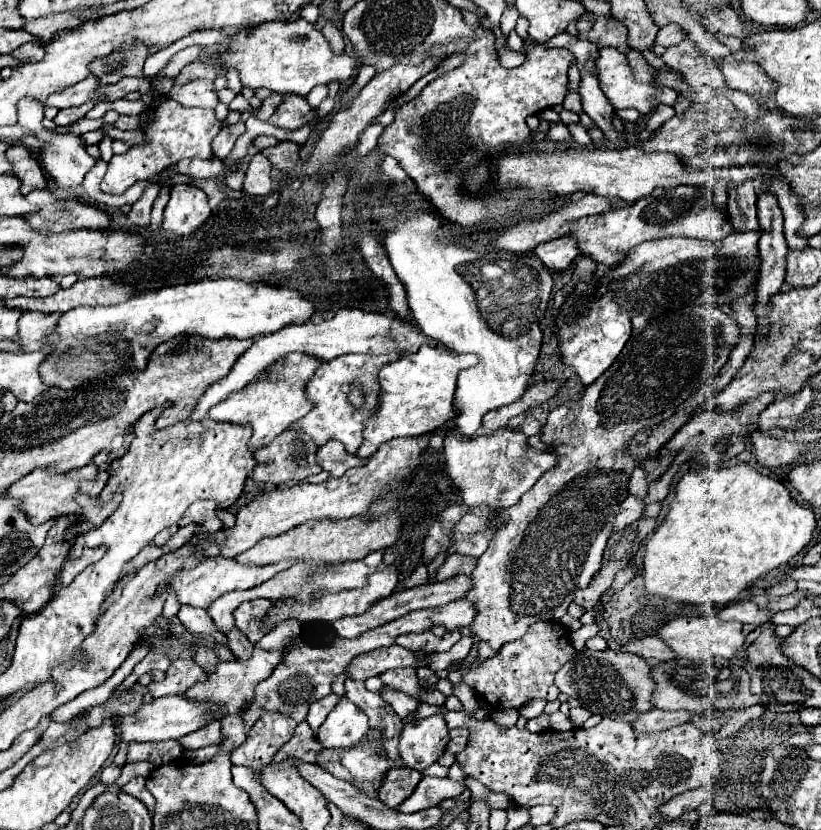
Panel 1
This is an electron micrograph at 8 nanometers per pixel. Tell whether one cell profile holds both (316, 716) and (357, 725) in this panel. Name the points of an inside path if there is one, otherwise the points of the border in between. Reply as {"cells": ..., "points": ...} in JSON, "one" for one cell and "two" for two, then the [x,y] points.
{"cells":"two","points":[[315,731],[319,730],[319,727],[329,716],[329,713],[336,709],[336,706],[343,698]]}

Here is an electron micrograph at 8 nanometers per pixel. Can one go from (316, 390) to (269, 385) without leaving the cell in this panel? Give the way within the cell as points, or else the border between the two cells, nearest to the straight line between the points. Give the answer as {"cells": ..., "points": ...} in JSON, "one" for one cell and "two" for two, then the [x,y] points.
{"cells":"two","points":[[293,427],[299,419],[305,417],[314,407],[313,402],[306,394],[307,383],[324,362]]}

